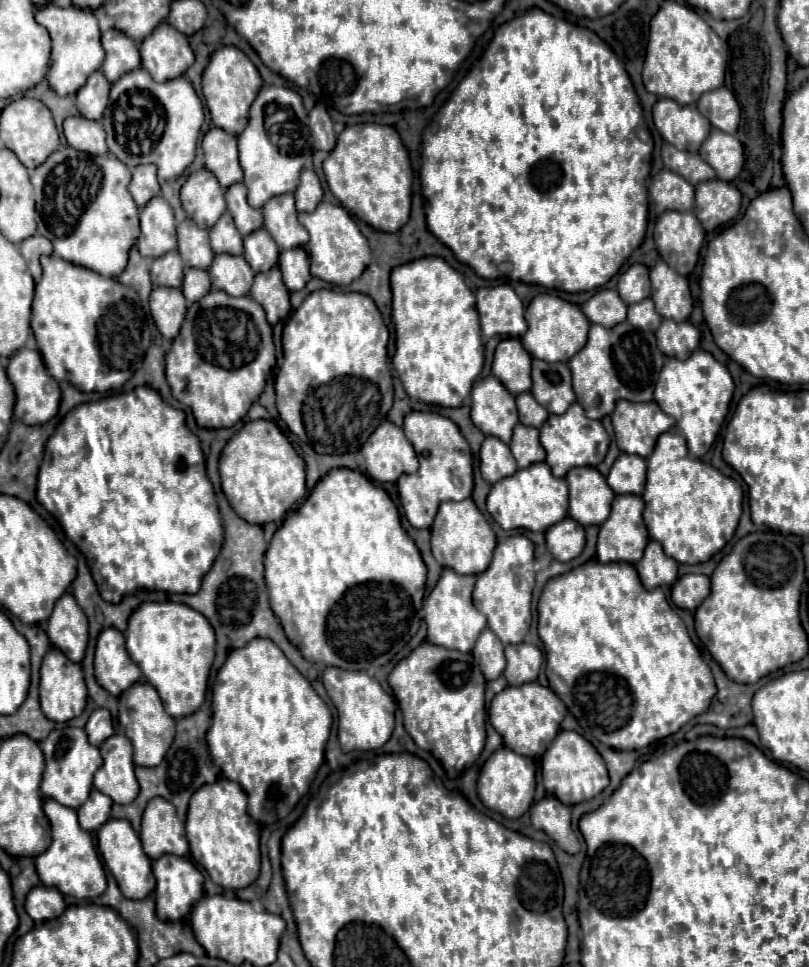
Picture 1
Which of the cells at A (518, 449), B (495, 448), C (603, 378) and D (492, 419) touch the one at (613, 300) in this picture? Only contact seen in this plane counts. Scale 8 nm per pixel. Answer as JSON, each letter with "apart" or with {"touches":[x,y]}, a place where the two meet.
{"A":"apart","B":"apart","C":{"touches":[607,327]},"D":"apart"}

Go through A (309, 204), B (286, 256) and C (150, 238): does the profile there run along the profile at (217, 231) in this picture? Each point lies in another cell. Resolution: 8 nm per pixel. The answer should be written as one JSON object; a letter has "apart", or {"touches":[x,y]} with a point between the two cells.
{"A":"apart","B":"apart","C":"apart"}

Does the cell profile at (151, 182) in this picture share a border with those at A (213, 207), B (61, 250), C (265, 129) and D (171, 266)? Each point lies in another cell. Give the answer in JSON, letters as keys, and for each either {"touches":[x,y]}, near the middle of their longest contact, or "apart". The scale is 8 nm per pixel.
{"A":"apart","B":{"touches":[130,192]},"C":"apart","D":"apart"}

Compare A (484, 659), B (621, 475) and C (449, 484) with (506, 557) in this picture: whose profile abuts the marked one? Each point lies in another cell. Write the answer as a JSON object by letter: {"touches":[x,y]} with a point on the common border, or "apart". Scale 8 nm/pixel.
{"A":{"touches":[495,635]},"B":"apart","C":"apart"}

